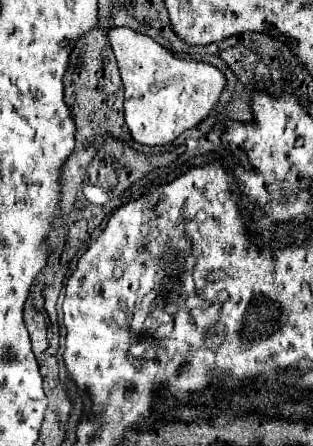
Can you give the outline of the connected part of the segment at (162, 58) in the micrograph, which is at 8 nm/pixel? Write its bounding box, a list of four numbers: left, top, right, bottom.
[108,27,224,145]

